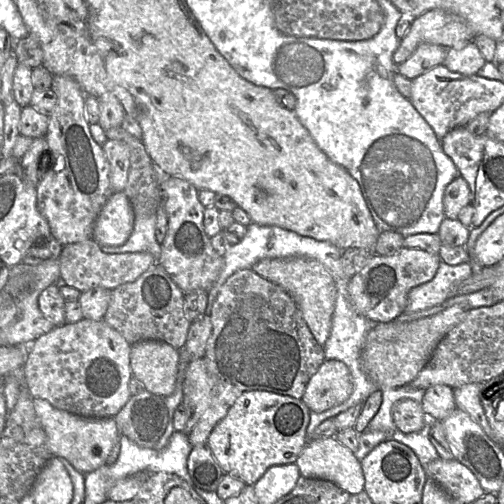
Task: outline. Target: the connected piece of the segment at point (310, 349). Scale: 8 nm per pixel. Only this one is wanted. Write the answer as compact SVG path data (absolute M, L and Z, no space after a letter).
M252 268L238 270L225 280L213 302L210 318L212 334L204 359L213 382L212 401L189 434L192 447L207 444L214 427L244 392L262 390L301 399L310 379L326 360L324 346L315 339L292 296Z

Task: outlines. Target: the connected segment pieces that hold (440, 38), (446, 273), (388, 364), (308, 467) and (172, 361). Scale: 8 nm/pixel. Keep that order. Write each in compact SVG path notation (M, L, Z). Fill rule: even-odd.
M433 9L410 20L409 30L400 40L393 61L397 66L403 63L421 43L445 49L461 49L472 42L474 37L474 32L462 18L444 10Z
M441 261L435 276L414 287L408 294L405 313L413 313L440 305L456 295L456 286L476 270L472 262L449 265Z
M455 304L445 310L413 321L375 323L366 334L360 353L360 366L380 390L410 384L425 367L436 347L470 310Z
M336 437L312 440L296 460L300 475L333 482L350 495L364 490L360 461Z
M143 340L131 346L130 365L133 377L140 380L145 389L161 397L169 396L176 386L180 352L164 341Z

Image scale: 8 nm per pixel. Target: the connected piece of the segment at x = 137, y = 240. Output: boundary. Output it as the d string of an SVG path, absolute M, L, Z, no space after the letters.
M137 214L129 239L121 246L101 246L101 250L106 254L146 252L158 262L162 247L156 239L156 223L156 214Z

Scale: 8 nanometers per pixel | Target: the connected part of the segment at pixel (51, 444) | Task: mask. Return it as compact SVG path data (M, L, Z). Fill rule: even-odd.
M33 398L35 412L47 436L48 447L53 456L68 460L84 475L102 467L119 441L120 433L113 417L101 419L84 418L52 406L41 398Z

